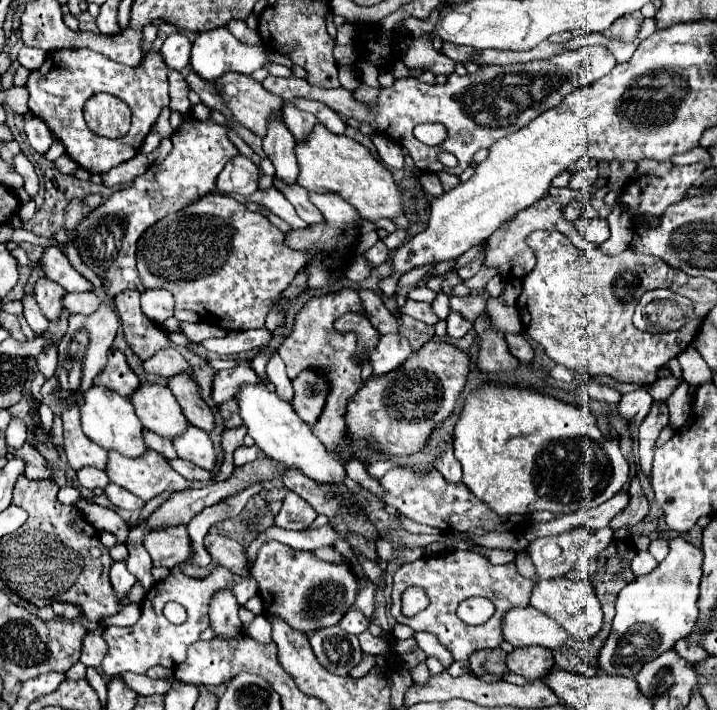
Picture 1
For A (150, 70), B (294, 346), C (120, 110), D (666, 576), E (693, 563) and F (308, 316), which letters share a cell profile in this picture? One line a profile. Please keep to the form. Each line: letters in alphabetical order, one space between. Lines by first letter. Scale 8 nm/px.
A
B F
C
D E

